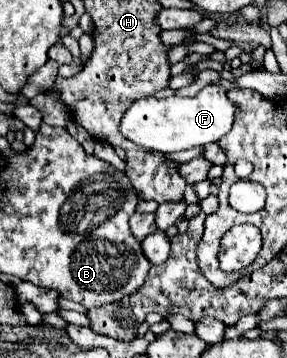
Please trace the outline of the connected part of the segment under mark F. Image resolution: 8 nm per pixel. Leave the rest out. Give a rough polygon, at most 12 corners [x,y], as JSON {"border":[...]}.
{"border":[[207,85],[195,97],[137,99],[119,131],[173,153],[219,141],[237,105]]}

